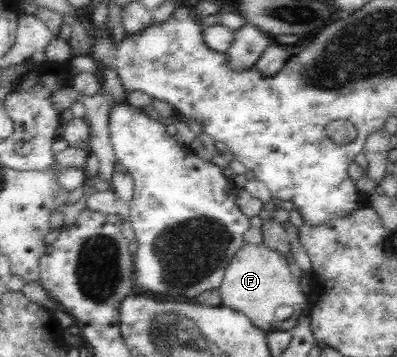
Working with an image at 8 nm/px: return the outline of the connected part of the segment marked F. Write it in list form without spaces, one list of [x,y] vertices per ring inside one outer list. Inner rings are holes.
[[[264,242],[259,245],[245,244],[233,255],[218,290],[223,305],[244,313],[253,325],[265,332],[292,329],[298,323],[299,316],[308,309],[307,294],[301,292],[298,279],[289,270],[287,260]],[[280,305],[292,307],[292,314],[285,319],[277,318],[275,310]]]

